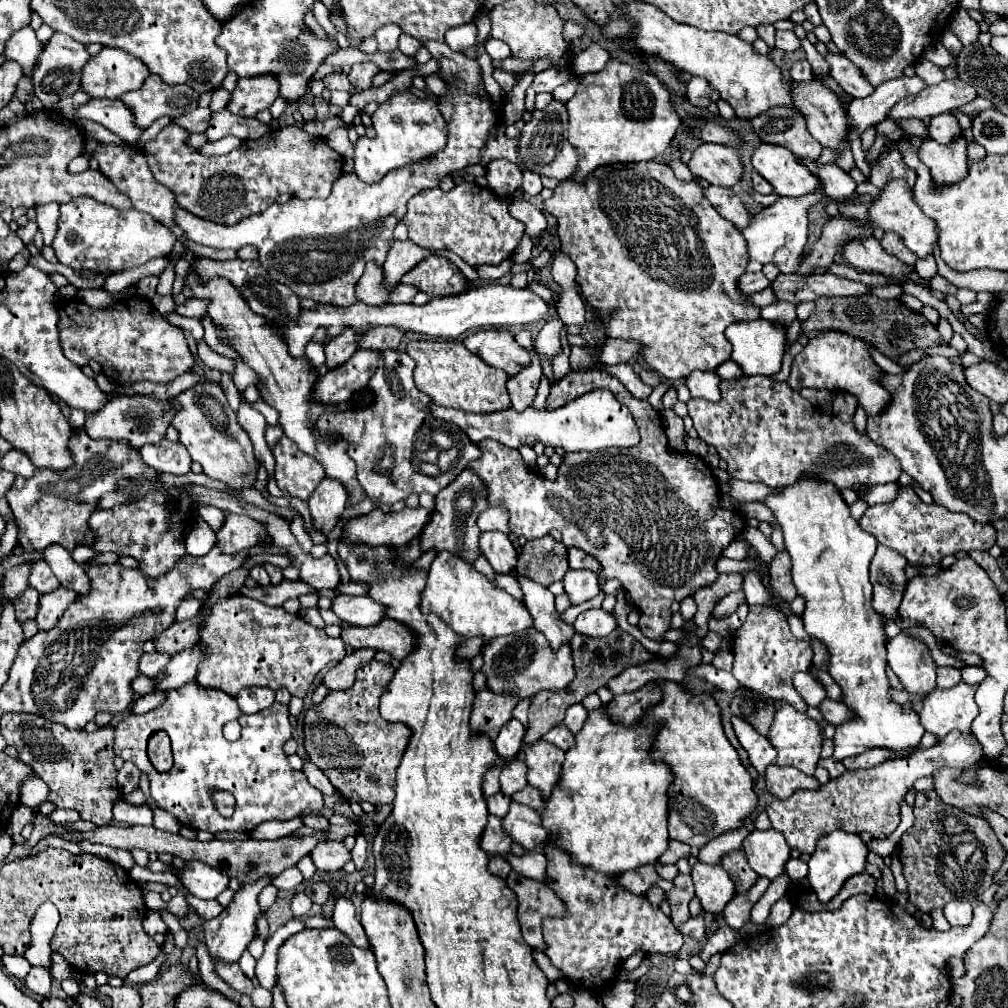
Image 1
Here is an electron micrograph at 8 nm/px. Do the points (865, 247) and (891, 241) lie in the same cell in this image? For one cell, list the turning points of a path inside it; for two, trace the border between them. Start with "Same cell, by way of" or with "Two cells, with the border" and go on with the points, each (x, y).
Two cells, with the border (880, 241), (883, 250), (885, 250), (887, 254), (895, 256), (895, 258), (898, 258), (901, 262), (904, 262), (905, 264), (914, 265)

